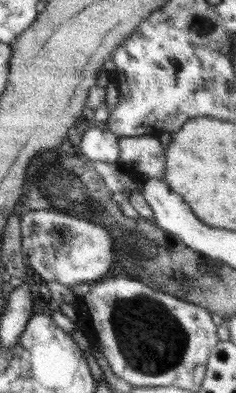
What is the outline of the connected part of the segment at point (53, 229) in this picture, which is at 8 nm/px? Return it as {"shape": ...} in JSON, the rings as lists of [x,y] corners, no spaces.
{"shape":[[[34,210],[21,215],[21,249],[29,268],[39,281],[59,282],[66,286],[97,282],[113,264],[113,242],[110,231],[96,221],[74,218],[59,210]]]}

